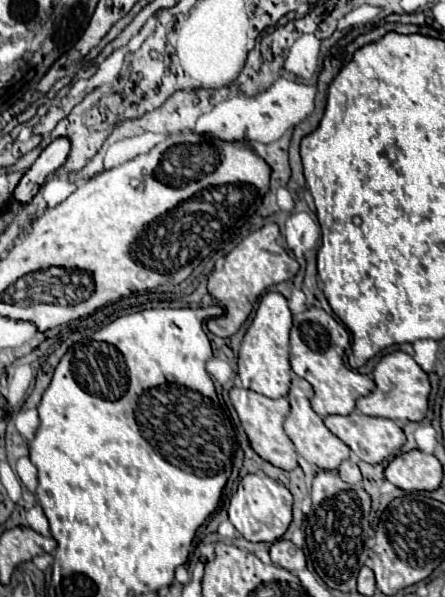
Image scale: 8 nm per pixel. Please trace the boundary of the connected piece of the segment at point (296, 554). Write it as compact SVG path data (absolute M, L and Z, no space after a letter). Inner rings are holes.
M278 540L272 544L270 548L270 558L274 564L290 570L290 572L298 572L306 568L306 556L300 548L296 548L290 540Z

